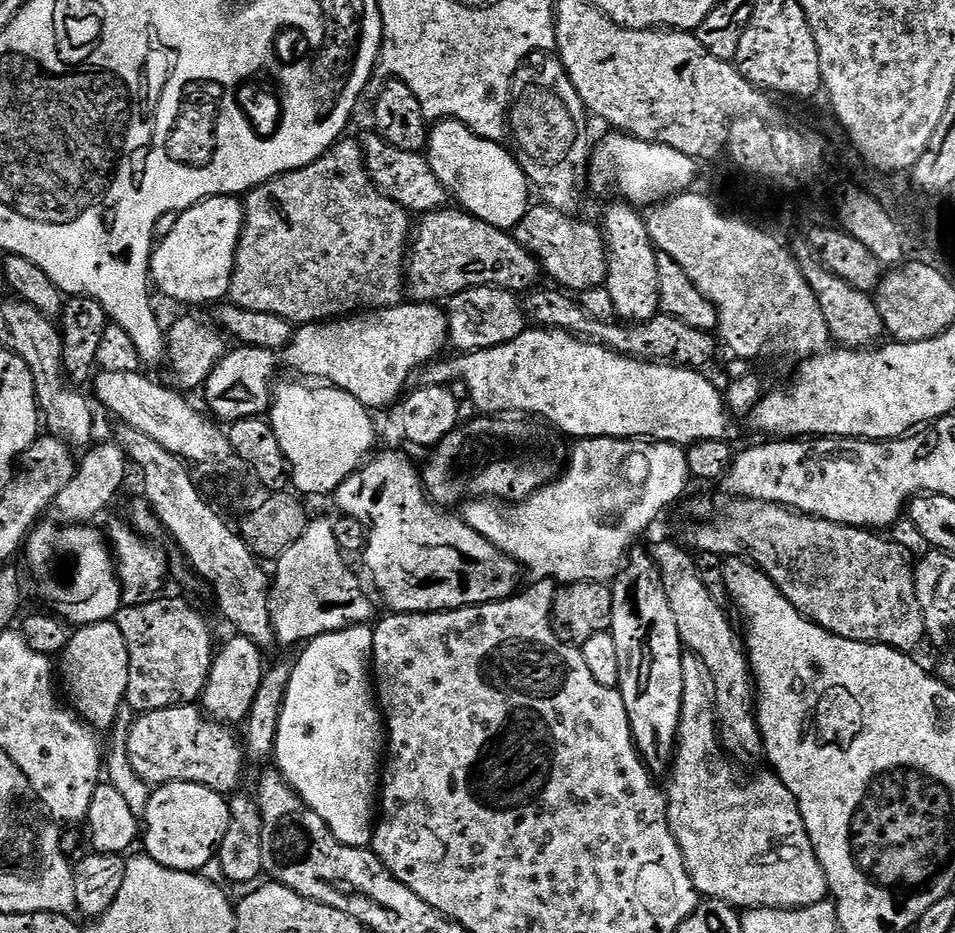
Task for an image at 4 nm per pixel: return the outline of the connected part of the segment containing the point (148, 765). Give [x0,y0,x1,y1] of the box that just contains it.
[128,703,246,794]

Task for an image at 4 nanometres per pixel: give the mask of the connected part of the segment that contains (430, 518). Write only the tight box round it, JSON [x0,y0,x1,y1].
[334,451,522,613]

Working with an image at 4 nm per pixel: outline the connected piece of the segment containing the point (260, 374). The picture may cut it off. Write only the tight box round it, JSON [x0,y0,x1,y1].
[202,346,277,422]

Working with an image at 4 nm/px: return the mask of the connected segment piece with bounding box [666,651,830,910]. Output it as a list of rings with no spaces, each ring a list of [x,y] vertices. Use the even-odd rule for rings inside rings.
[[[685,651],[684,657],[682,658],[680,725],[676,731],[676,747],[670,765],[670,777],[672,776],[672,781],[669,782],[668,788],[666,787],[666,795],[668,798],[668,821],[670,822],[670,830],[682,850],[684,865],[694,882],[697,893],[701,897],[709,900],[721,900],[722,902],[731,904],[737,910],[747,910],[749,908],[805,908],[806,906],[814,906],[818,902],[829,899],[828,879],[818,862],[818,858],[814,854],[814,846],[810,842],[808,831],[802,822],[802,814],[798,810],[798,802],[794,798],[794,794],[790,794],[788,787],[771,770],[760,772],[757,776],[750,777],[749,780],[740,780],[735,766],[737,767],[726,755],[724,745],[720,742],[720,725],[716,718],[714,689],[712,687],[712,681],[708,678],[706,666],[694,653]]]

